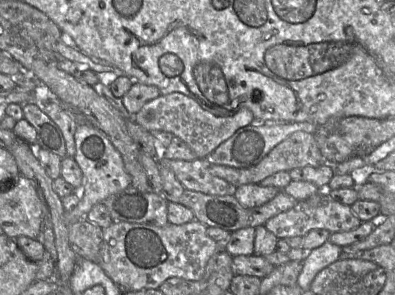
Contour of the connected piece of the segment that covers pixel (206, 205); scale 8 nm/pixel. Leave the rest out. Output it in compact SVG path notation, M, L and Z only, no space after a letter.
M185 189L179 203L188 207L194 213L195 219L207 227L218 227L230 232L245 227L257 227L264 225L270 218L285 212L297 204L297 200L286 194L284 191L279 193L269 202L254 208L243 207L234 195L209 195L198 191Z

